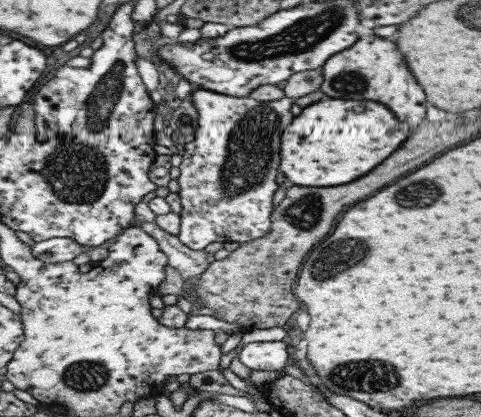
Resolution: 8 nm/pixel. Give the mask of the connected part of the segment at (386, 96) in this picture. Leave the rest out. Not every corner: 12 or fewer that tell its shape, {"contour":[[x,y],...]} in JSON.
{"contour":[[365,35],[320,67],[324,97],[425,116],[393,42]]}

